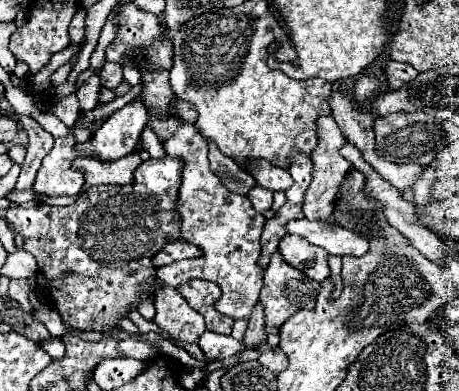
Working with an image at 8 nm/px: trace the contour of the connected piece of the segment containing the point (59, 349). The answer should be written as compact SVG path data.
M43 339L43 341L39 342L39 346L43 351L47 351L53 359L61 359L63 355L65 355L65 345L63 345L63 341L61 339Z

